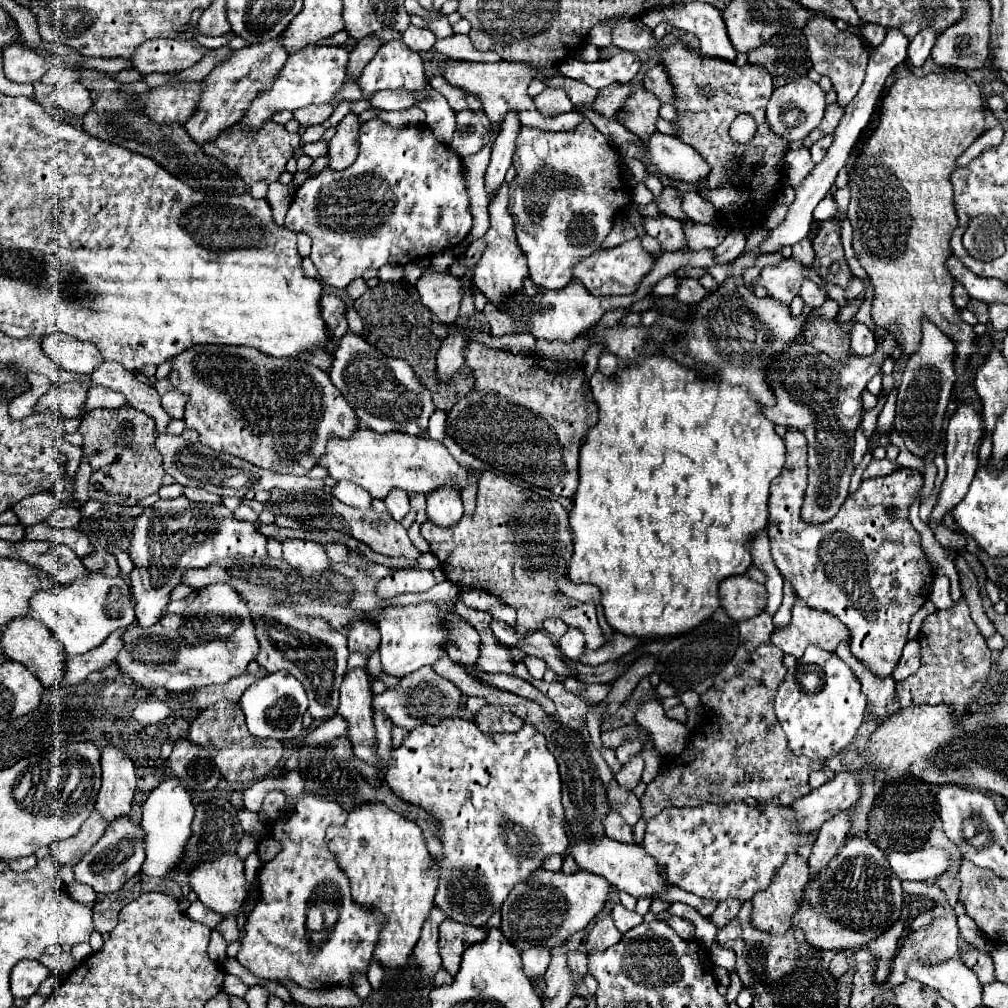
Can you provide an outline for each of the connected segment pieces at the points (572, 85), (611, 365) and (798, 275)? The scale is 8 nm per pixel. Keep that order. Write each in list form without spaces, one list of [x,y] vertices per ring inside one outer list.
[[[537,74],[535,78],[541,78],[545,82],[549,82],[549,86],[563,86],[567,90],[567,94],[571,96],[571,102],[577,106],[577,104],[593,104],[595,96],[597,96],[597,90],[585,86],[583,82],[577,82],[577,80],[571,80],[571,78],[565,78],[565,76],[557,76],[557,78],[543,78],[541,74]]]
[[[601,354],[599,358],[599,372],[603,372],[605,376],[613,378],[613,374],[617,374],[617,358],[613,354]]]
[[[787,258],[779,266],[765,266],[761,274],[751,284],[747,284],[747,288],[753,292],[755,286],[763,286],[767,290],[767,296],[789,306],[797,296],[801,282],[807,278],[805,270],[807,268],[801,262],[797,262],[795,258]]]

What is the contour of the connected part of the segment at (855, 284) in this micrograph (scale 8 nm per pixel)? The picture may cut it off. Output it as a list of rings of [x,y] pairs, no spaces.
[[[853,276],[849,286],[845,289],[845,297],[849,300],[863,300],[863,289],[863,281]]]

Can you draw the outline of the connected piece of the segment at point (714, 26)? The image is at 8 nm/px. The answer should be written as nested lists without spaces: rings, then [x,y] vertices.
[[[691,2],[687,6],[675,4],[657,12],[649,12],[643,16],[643,22],[649,28],[655,28],[659,22],[669,22],[673,28],[691,32],[699,38],[701,56],[735,62],[737,52],[727,36],[725,20],[721,12],[713,10],[713,6],[707,6],[705,2]]]

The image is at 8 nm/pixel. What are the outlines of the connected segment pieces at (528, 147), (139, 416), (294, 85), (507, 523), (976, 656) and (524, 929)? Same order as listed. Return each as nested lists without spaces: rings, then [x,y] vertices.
[[[583,118],[575,130],[567,132],[545,132],[521,126],[517,148],[513,154],[513,166],[517,174],[509,184],[511,214],[515,220],[517,244],[529,260],[529,274],[537,286],[549,290],[567,286],[573,278],[575,264],[601,250],[605,236],[613,228],[615,214],[631,202],[629,194],[623,188],[621,162],[623,158],[619,156],[619,152],[591,124],[589,118]]]
[[[123,404],[115,410],[91,410],[81,416],[79,432],[83,434],[83,454],[91,464],[89,478],[89,498],[119,504],[135,506],[149,494],[155,494],[161,488],[163,458],[155,448],[155,420],[131,404]]]
[[[307,46],[305,50],[293,52],[287,58],[285,66],[281,68],[281,74],[277,74],[277,82],[273,90],[253,100],[253,106],[241,118],[241,126],[247,132],[251,130],[255,132],[263,126],[263,122],[271,120],[271,114],[275,110],[297,110],[309,104],[329,104],[333,100],[333,94],[345,82],[347,60],[349,60],[349,50],[341,46]]]
[[[483,472],[477,486],[477,510],[473,516],[463,516],[453,530],[441,530],[433,522],[421,526],[421,534],[439,558],[447,580],[461,590],[485,588],[485,592],[497,596],[511,608],[517,606],[515,612],[521,614],[521,626],[529,632],[541,630],[545,618],[561,618],[585,634],[589,650],[601,648],[605,636],[597,624],[595,604],[587,602],[569,608],[559,602],[557,580],[565,576],[567,560],[573,554],[567,510],[559,502],[523,490],[493,472]]]
[[[961,598],[961,602],[953,604],[953,608],[937,610],[927,616],[919,638],[921,668],[903,682],[897,682],[897,698],[901,708],[919,704],[947,704],[953,714],[961,718],[971,704],[977,702],[991,670],[991,650],[987,648],[983,634],[973,624],[965,600]]]
[[[537,870],[525,884],[517,884],[513,896],[505,900],[501,908],[501,932],[519,950],[527,946],[561,946],[603,910],[609,892],[617,892],[617,888],[585,870],[577,874]]]

